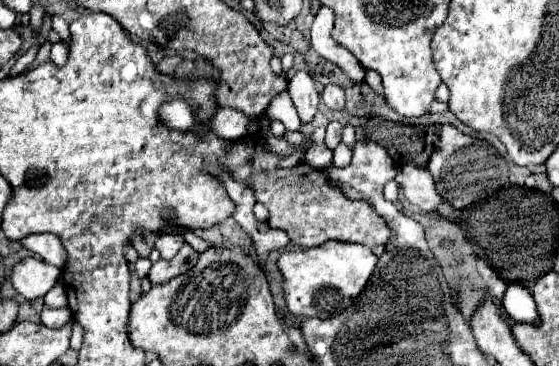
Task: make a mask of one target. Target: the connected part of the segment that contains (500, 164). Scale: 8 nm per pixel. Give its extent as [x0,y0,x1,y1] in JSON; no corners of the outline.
[429,124,509,208]

